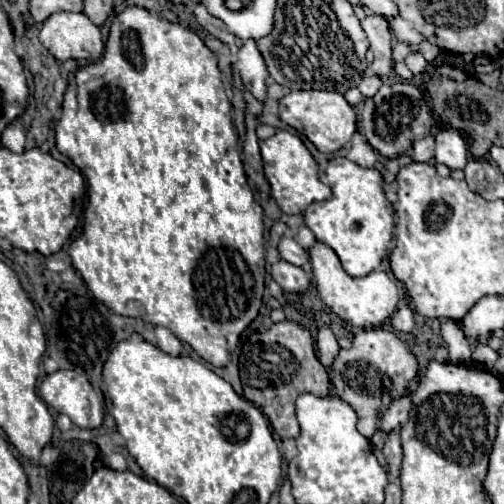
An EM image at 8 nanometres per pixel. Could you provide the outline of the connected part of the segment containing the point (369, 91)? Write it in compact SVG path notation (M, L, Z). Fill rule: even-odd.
M366 74L364 80L358 84L358 90L360 90L366 98L372 98L372 96L378 92L380 86L382 86L382 80L380 80L378 76L374 76L374 74Z

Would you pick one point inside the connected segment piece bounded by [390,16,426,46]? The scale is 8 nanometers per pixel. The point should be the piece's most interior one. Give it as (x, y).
(403, 30)

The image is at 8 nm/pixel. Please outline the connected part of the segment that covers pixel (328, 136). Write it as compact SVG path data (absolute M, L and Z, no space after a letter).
M298 90L290 92L280 100L280 118L304 134L320 152L340 150L356 132L356 114L354 108L338 92L326 90Z

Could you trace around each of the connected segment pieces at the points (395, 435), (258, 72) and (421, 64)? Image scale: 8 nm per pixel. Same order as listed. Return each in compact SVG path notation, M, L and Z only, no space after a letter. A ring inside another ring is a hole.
M398 428L388 432L388 440L382 448L382 454L386 456L386 460L390 464L390 474L394 478L398 478L400 476L400 462L402 462L402 446L400 446L400 430Z
M246 40L246 42L242 44L242 48L238 50L236 70L238 70L240 76L242 76L244 88L250 90L256 100L264 100L264 98L266 98L266 78L268 78L268 70L266 70L264 58L262 58L260 50L256 48L256 42L254 42L254 40Z
M410 52L410 54L404 58L404 64L406 64L414 74L422 74L428 62L424 60L424 56L422 56L420 52Z

